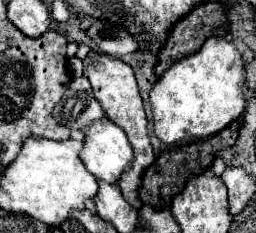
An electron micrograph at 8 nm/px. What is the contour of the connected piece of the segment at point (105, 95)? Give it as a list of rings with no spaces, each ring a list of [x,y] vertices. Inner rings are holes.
[[[94,49],[82,59],[82,63],[84,63],[84,75],[88,77],[88,81],[90,81],[92,89],[94,89],[94,95],[100,101],[102,109],[106,111],[108,119],[124,129],[124,133],[128,135],[130,145],[134,149],[132,167],[128,171],[124,171],[118,185],[122,189],[124,199],[128,199],[128,203],[132,207],[140,209],[142,203],[136,197],[136,189],[140,187],[140,175],[154,163],[154,153],[152,153],[152,145],[150,145],[150,139],[148,139],[148,133],[146,133],[146,115],[144,115],[144,105],[142,105],[138,87],[136,87],[134,71],[124,61],[120,61],[120,59],[112,57],[112,55],[104,55],[102,51],[94,51]]]

